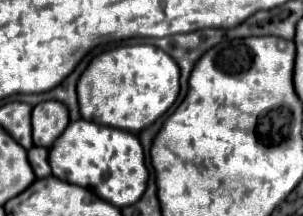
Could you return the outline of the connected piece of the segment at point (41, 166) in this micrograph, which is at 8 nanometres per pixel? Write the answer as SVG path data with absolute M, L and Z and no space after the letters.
M33 146L31 150L27 150L29 164L31 164L31 168L33 168L37 178L47 178L51 174L51 168L49 168L49 162L47 162L47 154L49 154L49 150L47 148L39 148L39 146Z

